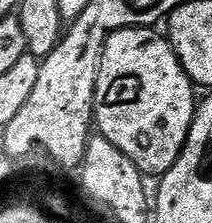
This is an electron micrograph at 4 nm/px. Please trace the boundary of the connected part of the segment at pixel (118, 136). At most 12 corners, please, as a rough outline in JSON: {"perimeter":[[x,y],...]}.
{"perimeter":[[154,27],[107,37],[94,122],[143,176],[176,165],[196,84]]}

